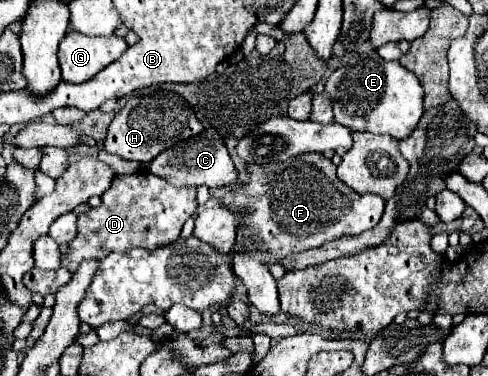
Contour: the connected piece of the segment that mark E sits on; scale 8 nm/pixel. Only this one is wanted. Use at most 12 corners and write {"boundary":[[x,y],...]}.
{"boundary":[[376,52],[326,80],[334,122],[408,138],[418,78]]}

